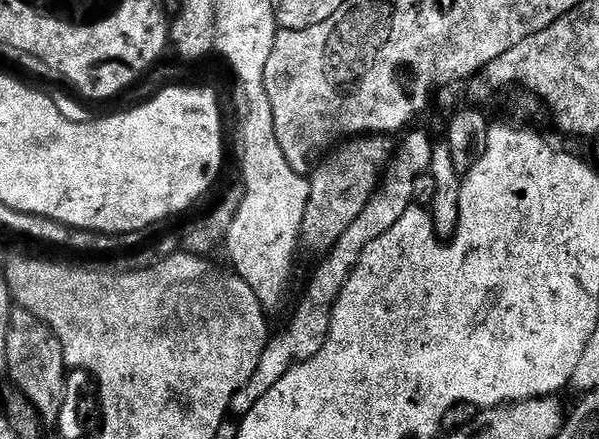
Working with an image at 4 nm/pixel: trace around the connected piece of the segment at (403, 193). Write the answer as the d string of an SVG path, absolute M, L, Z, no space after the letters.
M409 130L403 136L404 140L399 140L394 151L394 158L385 168L383 178L369 203L354 221L350 221L350 229L338 237L338 241L323 256L324 259L316 267L316 272L312 275L312 280L308 283L308 288L304 291L304 296L300 299L300 304L296 307L296 312L292 315L292 320L285 325L284 331L280 331L271 336L258 361L258 369L254 369L254 377L234 393L231 414L242 417L290 373L290 369L299 363L310 361L314 353L322 350L322 345L326 345L328 334L330 333L330 321L332 320L332 310L336 304L336 299L342 293L342 289L349 282L350 273L360 265L362 253L366 253L366 245L370 241L378 241L382 233L390 233L398 221L402 221L402 213L413 206L412 194L414 193L414 181L418 177L429 174L432 165L433 140L428 140L428 135L424 131Z

